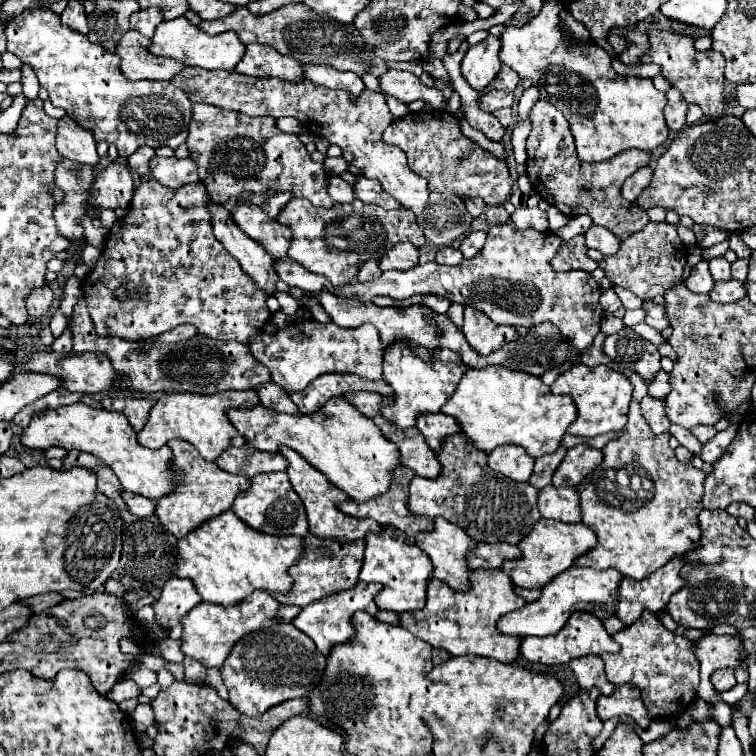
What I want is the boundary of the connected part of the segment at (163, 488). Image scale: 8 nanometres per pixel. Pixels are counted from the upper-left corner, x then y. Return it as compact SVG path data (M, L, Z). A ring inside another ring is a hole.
M73 403L59 409L49 409L29 423L21 437L23 445L31 449L49 449L49 447L63 447L67 451L85 451L99 459L103 459L119 477L125 491L133 491L143 495L151 501L159 501L161 497L173 493L177 489L175 481L175 465L173 465L173 451L169 447L161 447L157 451L145 449L137 443L137 433L133 431L131 423L125 415L107 409L93 409L85 403Z

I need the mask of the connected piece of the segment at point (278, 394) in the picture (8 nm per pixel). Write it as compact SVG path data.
M273 381L267 383L265 387L259 387L257 393L261 397L263 407L269 407L269 409L279 411L279 413L289 413L289 415L299 413L295 403L289 399L289 395L285 391L281 391L281 387L277 387Z

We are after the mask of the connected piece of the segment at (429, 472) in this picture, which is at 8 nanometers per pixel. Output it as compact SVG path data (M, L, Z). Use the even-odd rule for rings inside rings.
M375 417L373 423L381 429L381 433L391 439L401 451L401 463L413 469L419 477L437 479L441 475L441 463L437 455L427 447L423 435L413 427L413 431L401 431L391 423L385 423L385 417Z

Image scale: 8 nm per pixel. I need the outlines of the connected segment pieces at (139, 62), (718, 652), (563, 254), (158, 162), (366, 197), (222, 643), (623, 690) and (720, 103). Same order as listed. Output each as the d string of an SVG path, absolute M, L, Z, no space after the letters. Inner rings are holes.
M129 31L123 35L123 39L117 45L117 55L121 57L121 71L127 79L139 81L171 81L175 75L179 75L185 65L177 63L175 59L155 57L149 53L151 39L145 39L139 31Z
M709 633L695 643L693 653L703 665L703 685L699 685L699 697L709 703L717 703L717 693L711 689L711 673L725 666L733 670L739 668L741 657L745 657L741 651L741 637Z
M577 235L571 241L565 241L557 255L551 261L555 271L569 271L569 269L583 269L591 273L597 263L587 257L587 247L585 247L585 237Z
M153 157L151 159L151 175L165 187L179 189L187 183L199 181L197 165L191 159L165 159L165 157Z
M357 177L357 183L353 187L355 187L355 197L361 199L363 203L375 203L387 211L401 209L401 205L395 199L389 199L389 195L385 195L385 189L381 187L381 183L373 179Z
M249 595L241 607L209 607L209 603L199 603L189 615L185 615L183 623L183 637L181 637L181 651L193 659L197 659L205 667L223 667L227 661L231 649L239 639L245 635L257 631L257 629L267 629L277 625L277 611L279 611L279 601L269 599L269 595Z
M625 685L615 687L613 695L609 695L609 697L601 695L597 701L599 701L597 715L601 721L609 721L615 717L629 717L643 729L647 729L651 725L651 717L643 705L641 693L633 687L625 687Z
M653 29L649 31L649 49L641 55L641 63L655 63L661 65L661 75L683 95L687 103L697 103L703 109L703 115L709 119L717 119L725 113L729 101L725 97L725 57L715 51L697 51L695 39L687 35L679 35L673 31Z

